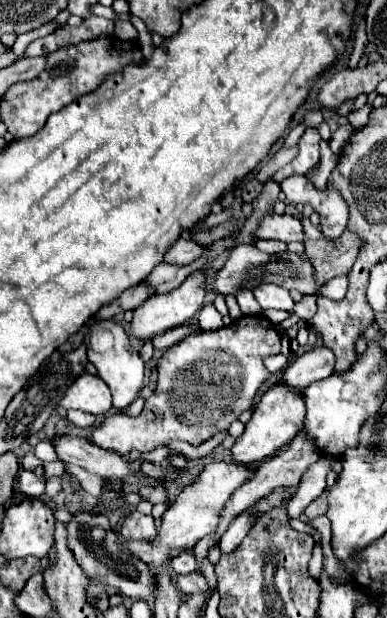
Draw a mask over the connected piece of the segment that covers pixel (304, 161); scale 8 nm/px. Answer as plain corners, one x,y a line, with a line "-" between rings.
307,128
299,140
299,154
287,166
277,170
273,174
273,180
281,182
293,174
305,174
311,166
315,166
319,162
319,142
321,142
319,132
315,128

